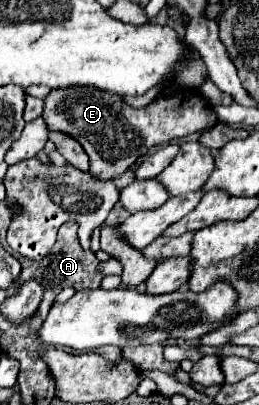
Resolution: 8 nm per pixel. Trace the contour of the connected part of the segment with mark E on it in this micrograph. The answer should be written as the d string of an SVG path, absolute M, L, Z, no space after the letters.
M97 87L51 89L41 117L49 131L71 135L85 147L85 153L91 159L91 175L99 179L115 179L149 149L183 139L191 133L201 133L217 123L215 111L197 89L181 89L169 97L159 97L143 109L133 109L123 103L121 95L111 95Z

